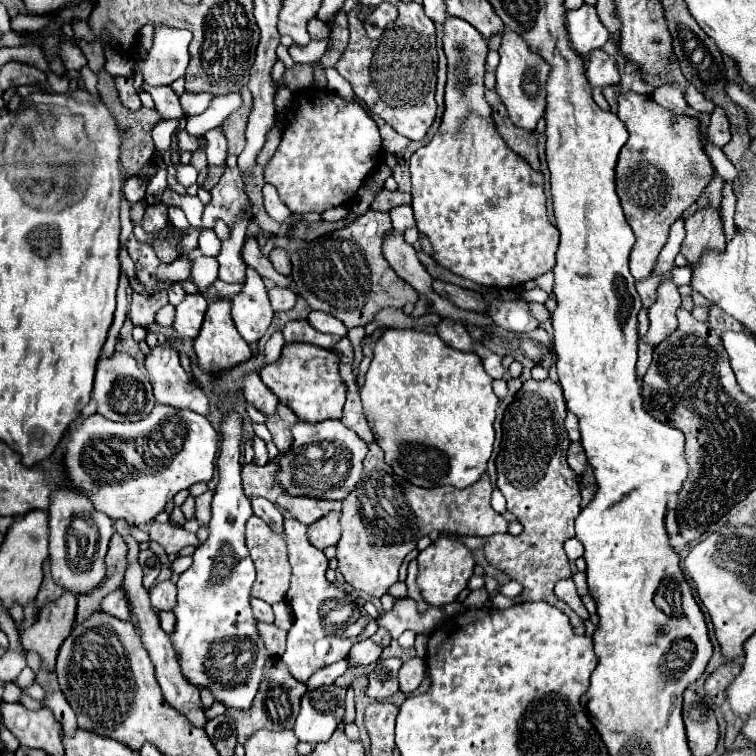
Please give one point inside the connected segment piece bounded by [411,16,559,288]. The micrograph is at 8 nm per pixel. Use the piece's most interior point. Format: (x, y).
(482, 207)

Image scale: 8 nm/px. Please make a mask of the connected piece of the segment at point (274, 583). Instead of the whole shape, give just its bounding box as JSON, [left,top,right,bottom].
[245,516,291,604]

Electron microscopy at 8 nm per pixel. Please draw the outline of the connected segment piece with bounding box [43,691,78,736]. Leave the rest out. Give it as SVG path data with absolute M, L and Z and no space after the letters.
M61 691L52 694L44 699L43 706L53 712L55 718L61 723L65 734L73 736L78 728L76 714L64 694Z

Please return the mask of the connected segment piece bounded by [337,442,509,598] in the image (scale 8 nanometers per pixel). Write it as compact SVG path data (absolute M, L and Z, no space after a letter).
M369 442L369 452L363 460L363 476L355 490L343 500L341 512L341 540L337 542L339 572L357 590L381 598L389 586L399 580L399 566L403 558L415 550L417 540L433 530L449 530L465 536L493 536L503 534L509 522L491 508L489 476L483 474L479 482L465 490L453 486L417 488L397 476L385 462L383 450Z

